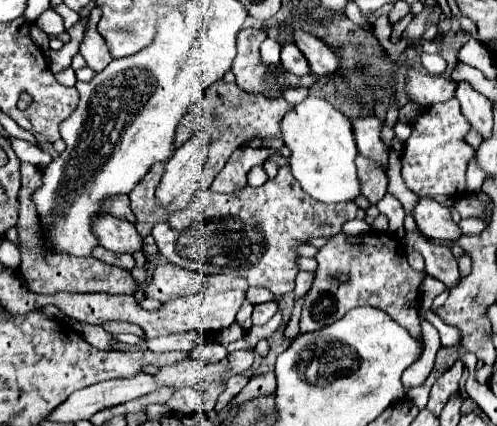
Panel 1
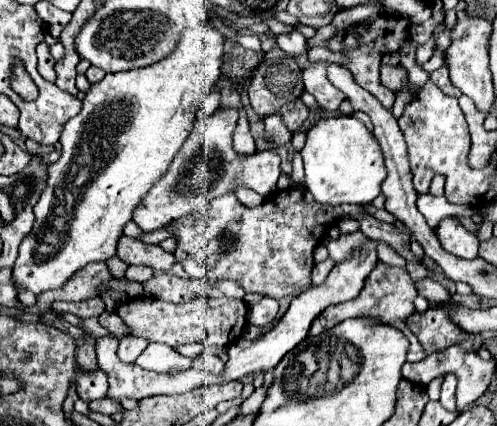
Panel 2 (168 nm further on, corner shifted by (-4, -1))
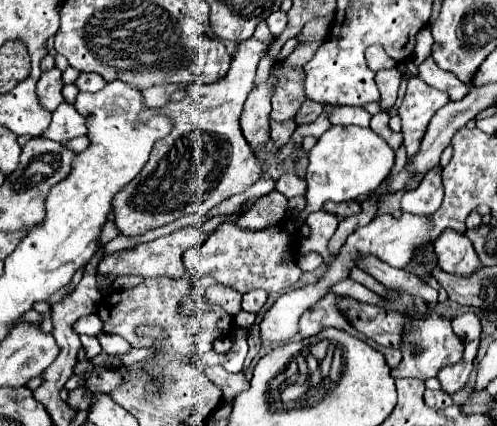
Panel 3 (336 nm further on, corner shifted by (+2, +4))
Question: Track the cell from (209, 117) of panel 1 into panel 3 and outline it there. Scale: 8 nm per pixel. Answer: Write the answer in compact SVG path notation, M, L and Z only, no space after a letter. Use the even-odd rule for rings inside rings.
M284 121L284 122L270 122L270 137L273 140L277 148L285 145L290 139L290 135L294 133L296 129L296 123L294 121Z

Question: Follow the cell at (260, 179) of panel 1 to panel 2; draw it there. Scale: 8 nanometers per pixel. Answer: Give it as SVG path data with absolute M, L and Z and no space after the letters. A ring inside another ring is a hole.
M218 108L208 118L196 120L192 134L176 154L168 172L152 186L152 190L144 196L144 200L138 204L134 212L132 220L142 230L154 232L158 228L164 228L168 222L184 214L202 210L208 204L208 200L222 196L240 184L256 190L262 196L270 196L276 190L276 182L280 176L278 154L274 154L272 150L264 150L252 156L238 156L232 150L232 130L236 126L236 120L236 110L224 108Z

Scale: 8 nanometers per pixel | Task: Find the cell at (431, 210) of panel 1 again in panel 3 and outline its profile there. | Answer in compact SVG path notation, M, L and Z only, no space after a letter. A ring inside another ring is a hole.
M444 231L434 241L434 253L438 267L446 273L470 277L476 269L480 269L480 259L470 239L456 231Z

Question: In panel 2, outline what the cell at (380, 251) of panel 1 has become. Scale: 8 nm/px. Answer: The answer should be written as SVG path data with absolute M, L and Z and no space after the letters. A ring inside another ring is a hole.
M378 262L374 266L374 270L370 272L370 276L366 278L364 282L364 288L362 292L354 298L354 300L348 300L348 302L342 302L342 304L334 304L330 308L326 308L310 326L310 334L320 334L324 330L330 330L334 328L336 324L340 324L342 320L346 318L354 318L354 316L370 316L370 318L376 318L384 324L392 324L394 328L402 330L404 336L408 338L410 342L410 348L408 348L408 362L420 362L424 360L428 354L424 352L424 346L420 344L420 340L416 340L414 332L406 326L406 320L408 316L414 314L414 298L416 298L416 286L408 274L406 268L400 268L400 266L390 266L390 264L384 264L384 262Z

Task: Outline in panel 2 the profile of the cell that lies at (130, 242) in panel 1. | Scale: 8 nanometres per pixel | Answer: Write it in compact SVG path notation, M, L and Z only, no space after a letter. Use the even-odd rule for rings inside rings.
M120 236L120 244L118 244L118 258L128 262L128 264L142 264L142 266L150 266L154 270L170 270L174 266L174 256L170 252L164 252L160 246L154 244L144 244L138 238L128 238L128 236Z

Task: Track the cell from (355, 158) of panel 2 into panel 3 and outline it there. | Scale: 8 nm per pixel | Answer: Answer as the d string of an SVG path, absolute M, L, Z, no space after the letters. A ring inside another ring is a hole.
M332 125L308 151L308 173L306 173L306 199L308 205L304 213L319 211L324 205L324 201L350 201L350 199L362 199L370 195L392 171L394 167L394 149L380 137L376 135L370 127L340 127Z

